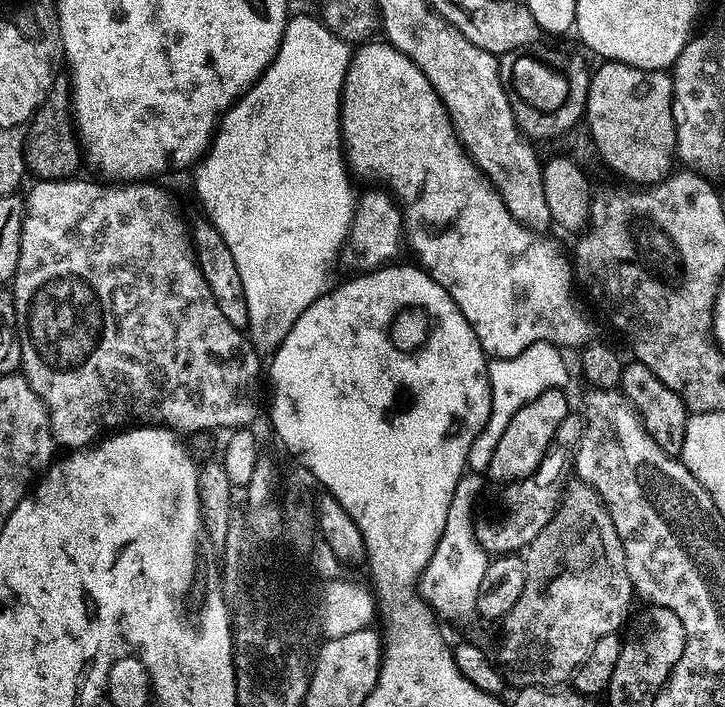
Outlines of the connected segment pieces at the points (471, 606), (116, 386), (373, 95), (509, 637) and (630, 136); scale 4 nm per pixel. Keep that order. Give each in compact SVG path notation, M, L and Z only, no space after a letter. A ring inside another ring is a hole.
M468 470L460 477L454 490L454 498L450 502L442 538L418 581L419 595L423 596L437 617L441 621L453 620L464 628L470 627L472 620L477 619L478 586L482 583L482 574L486 574L486 566L490 559L489 553L485 552L478 542L474 523L476 499L479 498L484 484L486 485L485 477L479 472Z
M69 178L67 180L36 180L33 188L29 190L28 196L23 201L24 215L21 222L20 257L18 258L17 270L10 288L13 293L23 296L28 292L36 290L36 294L46 294L46 298L34 300L32 306L32 320L34 320L34 336L38 342L40 352L50 358L54 364L36 364L27 360L22 365L22 374L27 378L28 384L34 391L40 392L53 408L52 418L55 429L52 431L52 439L57 445L68 450L79 450L89 447L101 434L109 430L124 430L129 426L163 426L171 428L177 434L198 433L212 428L224 428L223 430L235 430L245 426L255 425L256 415L260 412L260 360L261 353L252 346L251 340L247 339L245 333L226 322L226 314L218 310L218 302L206 282L206 278L200 269L200 263L196 259L193 233L184 225L172 196L164 188L159 188L156 182L124 182L117 186L112 182L100 182L95 184L92 180L80 180L81 178ZM48 294L60 294L64 304L64 314L70 312L68 324L72 326L96 326L90 330L96 330L88 336L84 330L84 350L80 350L80 342L70 342L70 352L66 350L64 356L76 356L76 358L62 358L62 346L54 350L52 336L64 330L56 330L58 322L54 326L54 320L50 318L50 312L40 312L40 302L48 304Z
M365 42L351 53L344 79L344 90L340 93L340 139L344 149L344 158L351 175L353 177L361 176L364 180L377 180L380 183L377 185L383 186L389 193L394 194L395 199L402 205L403 235L406 237L407 247L408 244L412 247L413 254L420 259L417 260L419 267L428 273L432 283L437 284L441 290L448 292L450 298L454 298L458 310L462 310L466 322L470 322L478 342L484 347L484 351L489 357L505 360L510 356L516 356L517 353L529 348L531 344L541 342L563 346L565 349L572 348L575 344L587 345L593 339L592 324L588 321L587 314L580 309L575 294L572 293L574 264L569 253L567 256L560 249L558 241L551 240L550 237L543 236L540 232L531 232L527 223L516 220L512 216L492 180L481 171L476 161L469 155L468 149L461 143L461 139L457 135L456 125L452 122L452 116L448 112L447 106L436 93L435 86L427 80L426 74L405 53L393 48L388 42L376 43Z
M576 482L576 485L568 492L568 497L561 499L556 505L556 513L550 518L550 522L546 522L544 529L523 549L524 565L526 566L526 586L522 586L522 594L518 597L518 602L514 602L514 606L504 615L500 632L500 660L498 656L498 667L502 673L503 679L509 685L513 684L513 689L522 688L551 688L560 686L563 682L571 681L573 672L586 658L586 654L590 654L590 650L594 650L594 642L598 642L598 638L602 638L611 632L619 633L625 627L626 621L629 619L630 611L628 607L634 601L634 593L632 591L632 583L628 577L626 570L626 558L624 557L624 547L618 538L618 530L616 524L610 518L610 514L605 510L603 502L600 501L600 495L590 487L589 484Z
M615 62L601 63L601 68L591 73L589 88L588 88L588 102L586 109L586 127L592 134L592 142L595 151L600 151L600 156L617 172L620 176L625 176L628 180L633 180L633 185L636 186L651 186L660 183L673 171L674 157L676 156L676 123L672 117L672 77L667 71L661 70L658 72L651 72L645 68L635 68L629 64L617 64Z

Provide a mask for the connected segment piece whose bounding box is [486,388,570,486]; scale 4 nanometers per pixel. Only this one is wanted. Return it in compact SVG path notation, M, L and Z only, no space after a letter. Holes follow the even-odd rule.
M548 388L530 402L522 405L510 418L498 446L494 446L494 458L490 458L486 473L489 481L497 480L497 485L515 484L527 480L535 473L557 439L560 423L570 413L565 393L558 388ZM492 479L492 480L491 480Z

